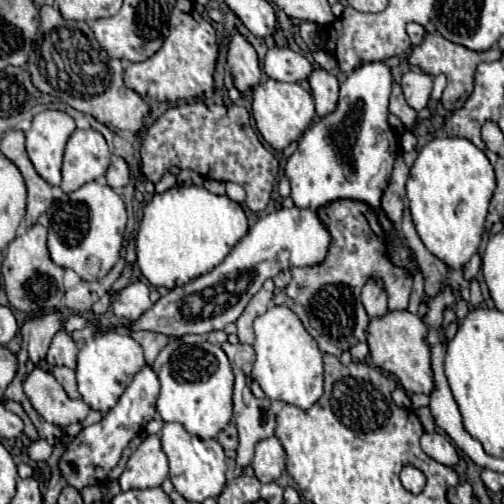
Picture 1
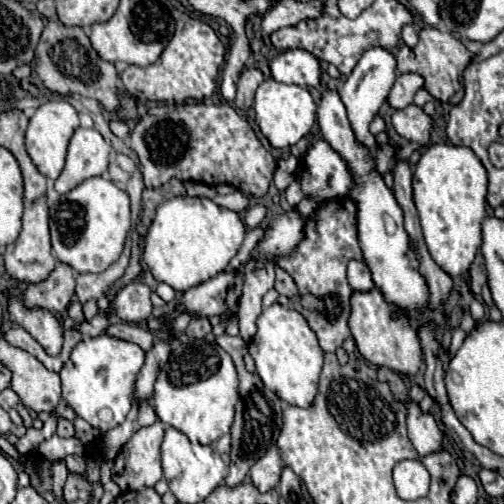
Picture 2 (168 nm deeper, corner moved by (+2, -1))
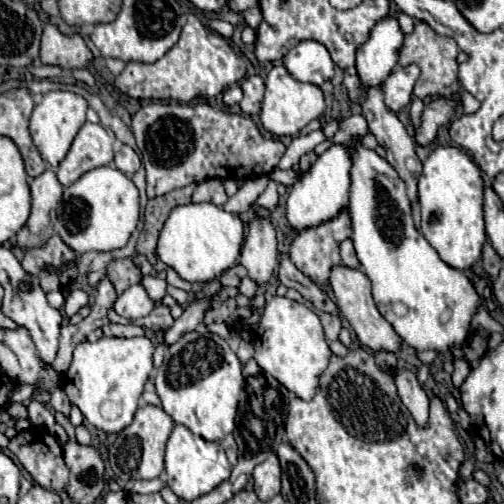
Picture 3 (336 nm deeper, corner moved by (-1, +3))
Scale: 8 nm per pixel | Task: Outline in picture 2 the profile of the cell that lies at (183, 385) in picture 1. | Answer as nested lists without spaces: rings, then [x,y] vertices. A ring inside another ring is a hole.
[[[192,336],[174,340],[170,358],[154,384],[152,398],[154,410],[164,424],[184,432],[190,442],[214,444],[222,434],[230,432],[234,406],[240,399],[232,358],[214,340]]]

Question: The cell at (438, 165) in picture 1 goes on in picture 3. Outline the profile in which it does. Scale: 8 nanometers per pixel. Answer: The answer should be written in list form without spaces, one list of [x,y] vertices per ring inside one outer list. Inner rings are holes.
[[[439,146],[423,162],[423,174],[419,178],[419,206],[421,206],[421,234],[437,250],[443,262],[457,270],[471,268],[481,258],[485,244],[483,224],[483,178],[477,164],[457,146]]]

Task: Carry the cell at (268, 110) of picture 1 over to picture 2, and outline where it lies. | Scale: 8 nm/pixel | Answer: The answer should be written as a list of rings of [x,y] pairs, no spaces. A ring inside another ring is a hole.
[[[268,78],[258,86],[254,98],[254,110],[256,110],[256,124],[260,126],[260,132],[268,138],[272,148],[280,148],[280,150],[290,148],[300,138],[304,138],[310,132],[312,124],[316,122],[316,104],[310,92],[300,86],[276,82],[274,78]]]

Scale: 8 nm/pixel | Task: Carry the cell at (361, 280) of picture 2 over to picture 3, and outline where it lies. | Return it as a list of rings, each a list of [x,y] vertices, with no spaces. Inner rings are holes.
[[[343,240],[341,242],[341,262],[349,268],[359,268],[359,260],[355,256],[355,250],[353,250],[353,242],[351,240]]]

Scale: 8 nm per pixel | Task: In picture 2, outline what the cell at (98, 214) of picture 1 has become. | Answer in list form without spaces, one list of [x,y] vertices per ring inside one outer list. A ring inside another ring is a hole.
[[[90,178],[50,204],[50,236],[54,256],[76,272],[104,272],[122,254],[130,228],[130,200],[114,182]]]

